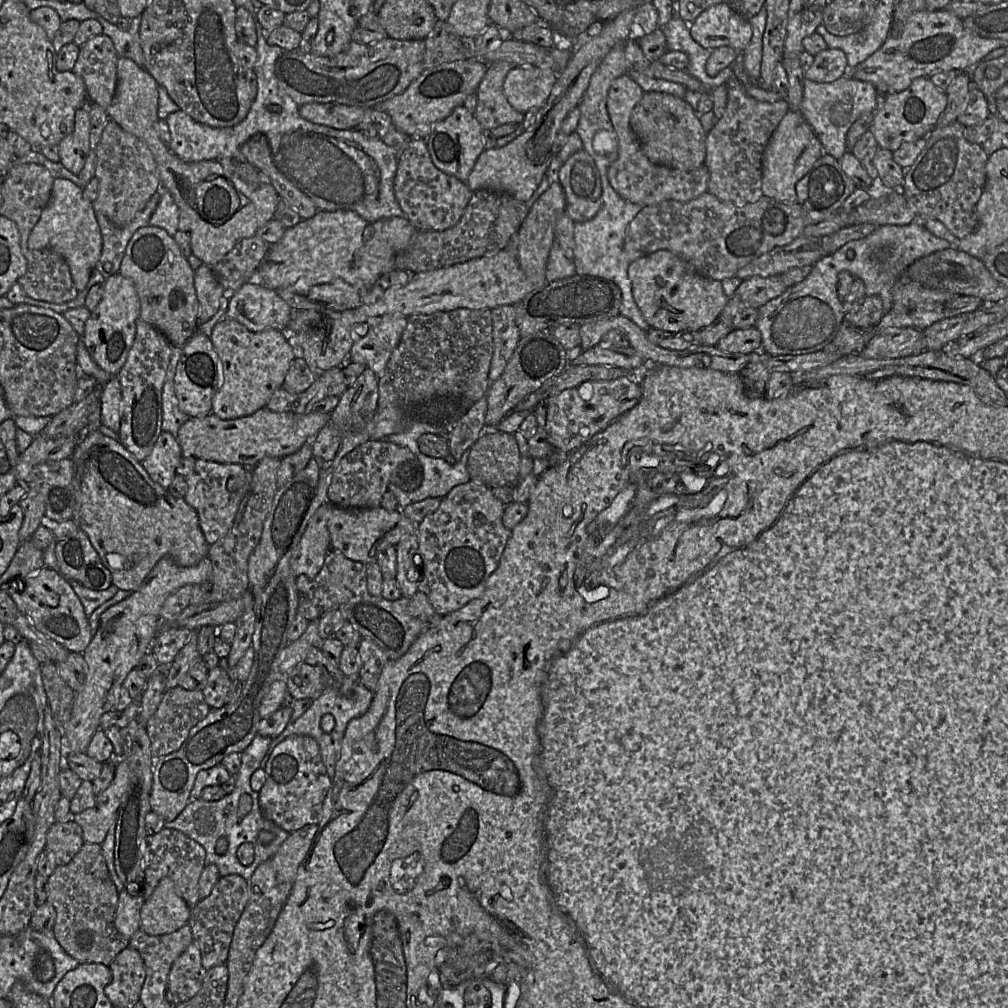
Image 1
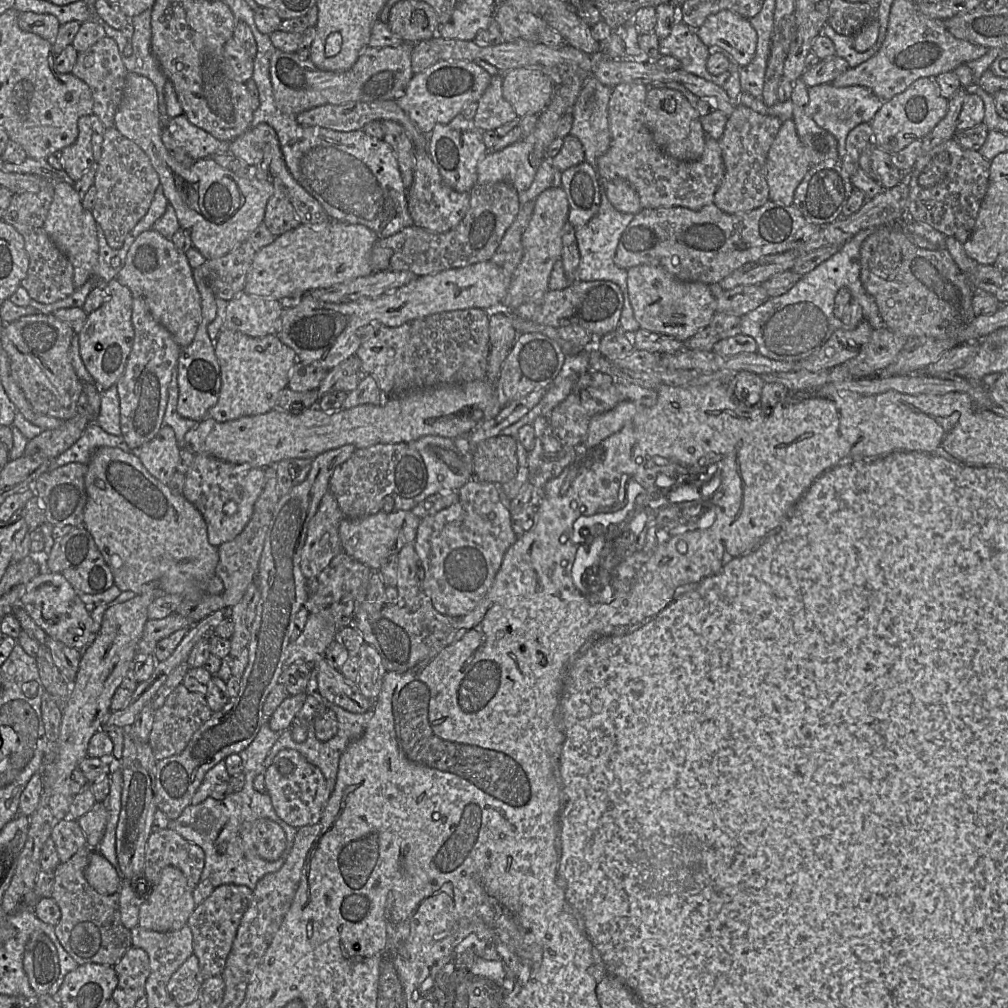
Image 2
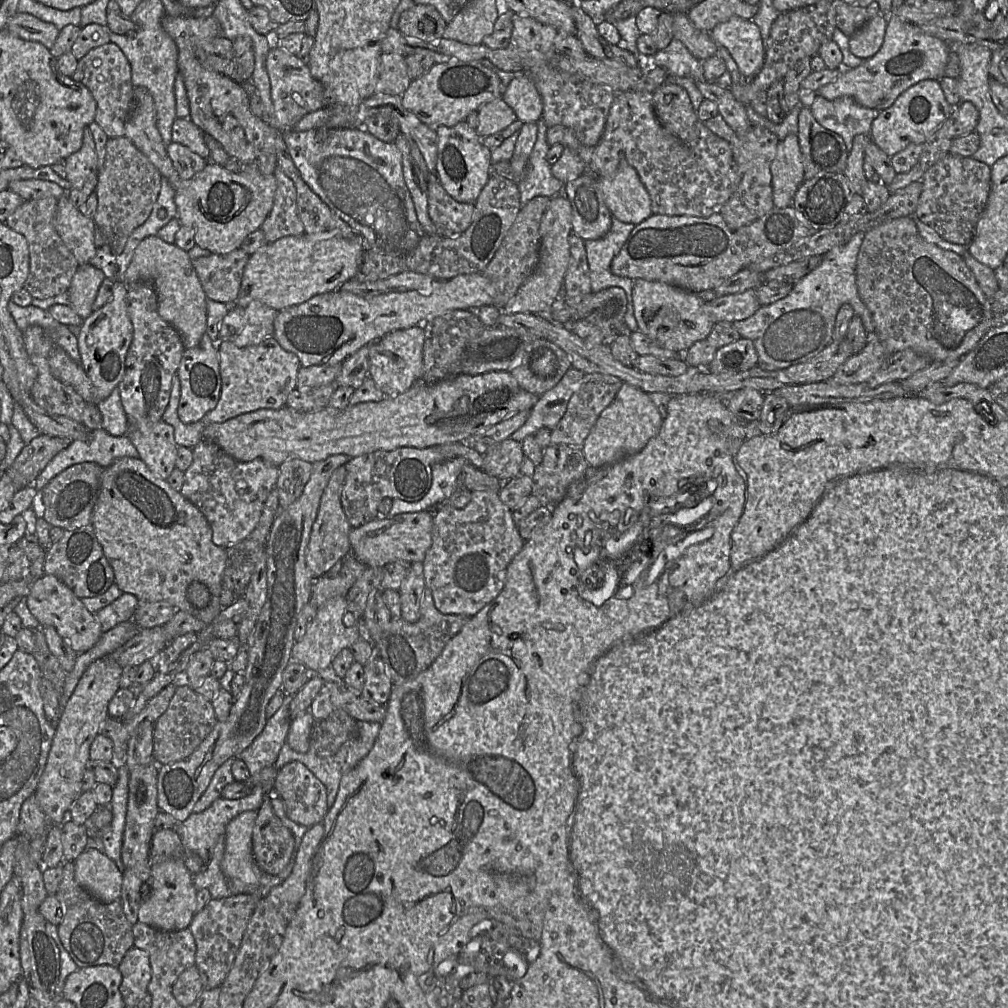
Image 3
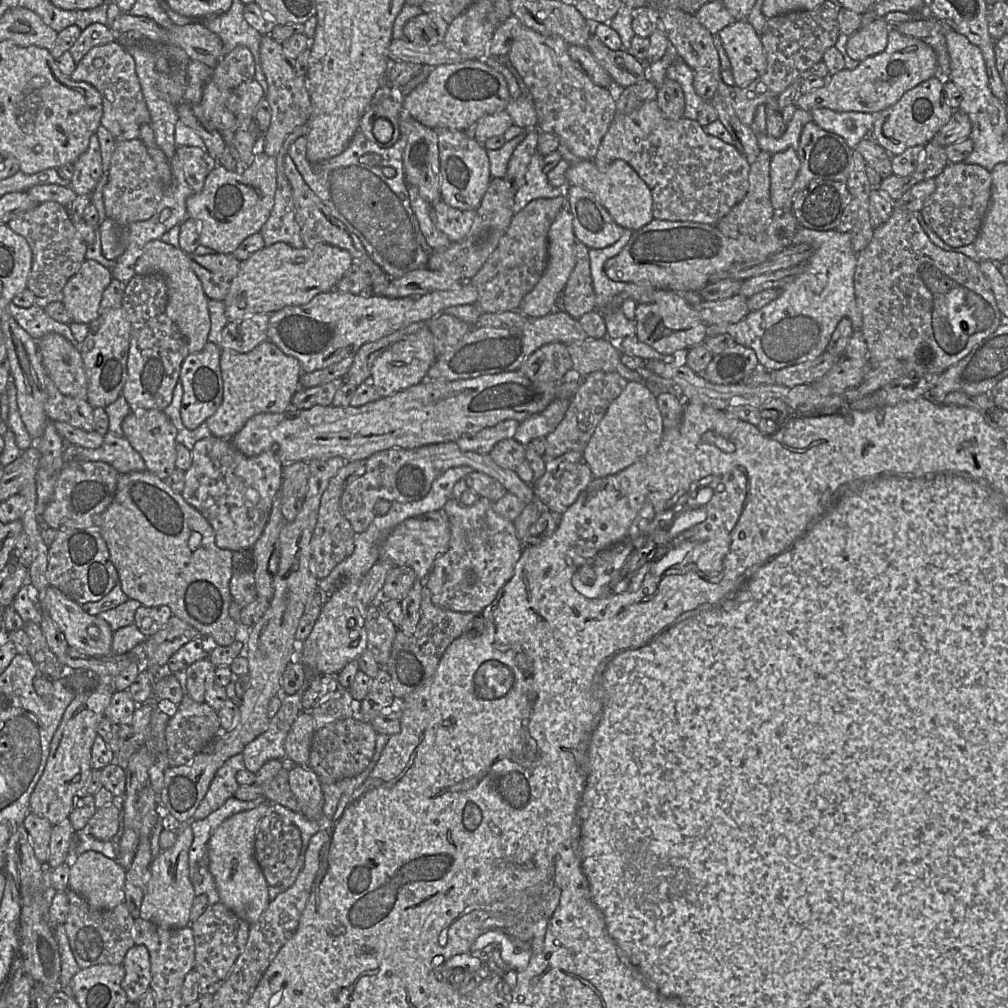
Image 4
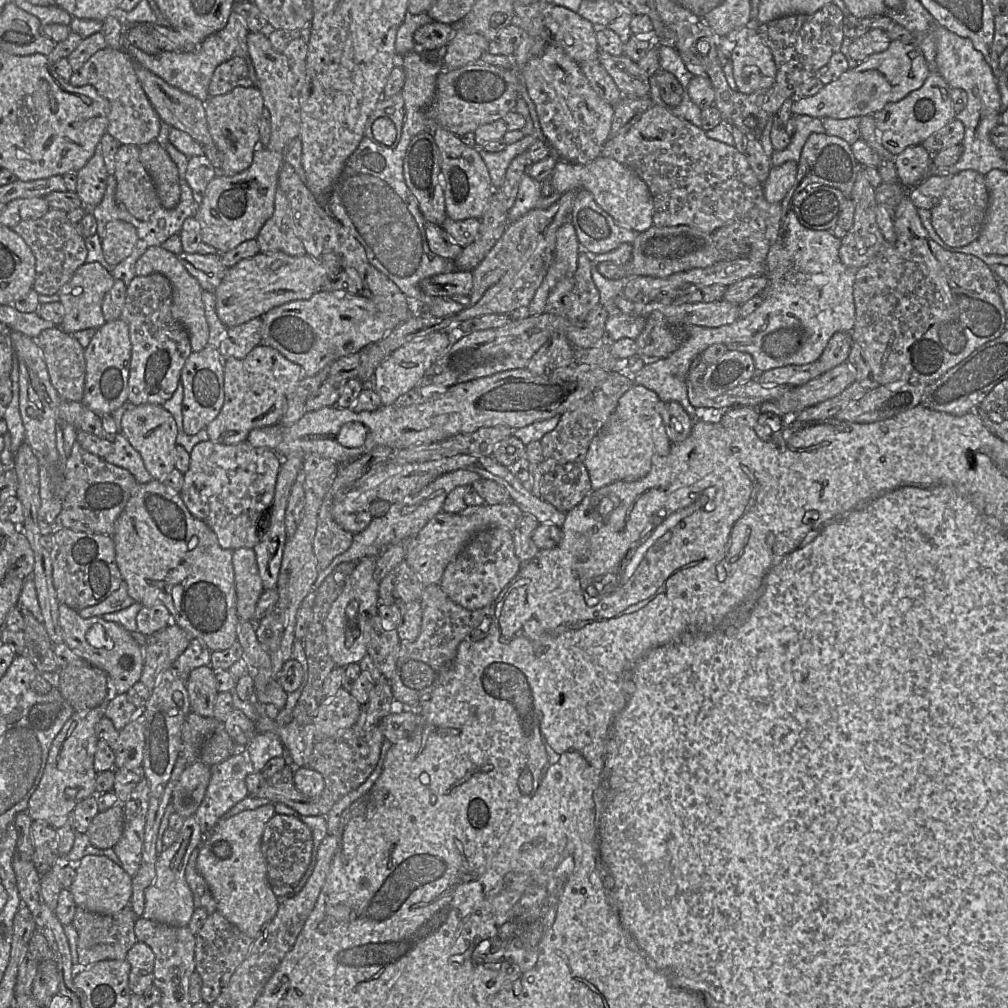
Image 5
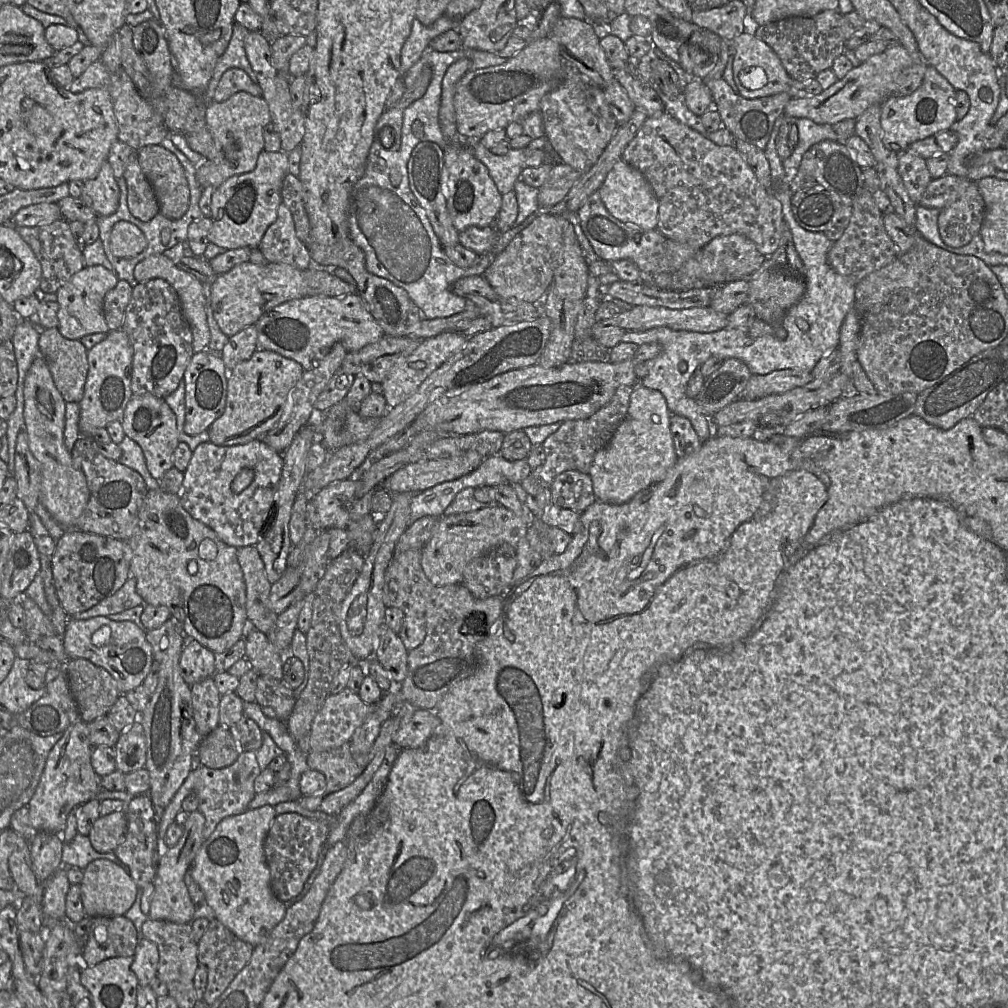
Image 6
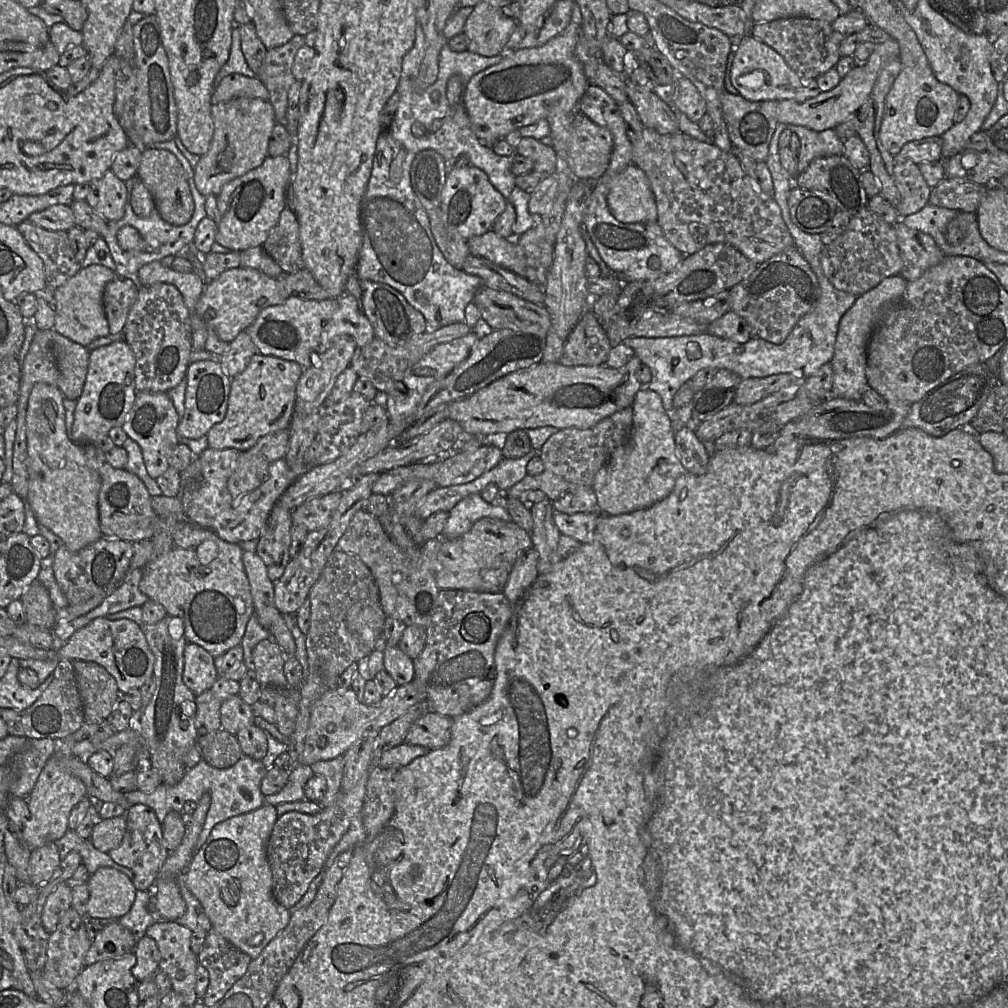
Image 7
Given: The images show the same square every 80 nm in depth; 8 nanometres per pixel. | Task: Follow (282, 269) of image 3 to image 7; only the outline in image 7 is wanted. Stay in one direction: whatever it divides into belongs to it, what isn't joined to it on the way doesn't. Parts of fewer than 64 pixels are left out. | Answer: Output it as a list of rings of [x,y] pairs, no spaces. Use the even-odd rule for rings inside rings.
[[[237,267],[226,270],[212,281],[206,282],[204,291],[196,305],[195,313],[204,321],[208,329],[215,331],[220,340],[230,343],[254,322],[261,310],[280,304],[286,299],[285,289],[284,294],[281,295],[278,279],[271,278],[256,269]]]

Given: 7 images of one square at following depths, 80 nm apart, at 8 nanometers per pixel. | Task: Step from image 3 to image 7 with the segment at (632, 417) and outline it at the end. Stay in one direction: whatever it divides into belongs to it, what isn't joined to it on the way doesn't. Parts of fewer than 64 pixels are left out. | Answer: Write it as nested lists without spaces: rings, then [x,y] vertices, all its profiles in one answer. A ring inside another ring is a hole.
[[[641,388],[631,407],[633,423],[628,440],[614,451],[592,483],[598,513],[615,516],[649,508],[664,500],[674,489],[677,479],[687,472],[677,454],[672,420],[663,406],[661,396],[655,391]]]

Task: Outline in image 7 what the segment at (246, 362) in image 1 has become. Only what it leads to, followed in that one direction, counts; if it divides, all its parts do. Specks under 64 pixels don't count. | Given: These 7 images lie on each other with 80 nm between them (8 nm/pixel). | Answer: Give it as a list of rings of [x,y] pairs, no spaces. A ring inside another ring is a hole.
[[[257,352],[245,370],[231,379],[228,408],[224,419],[208,432],[209,447],[234,448],[245,452],[261,437],[290,426],[298,380],[304,369],[294,361]]]

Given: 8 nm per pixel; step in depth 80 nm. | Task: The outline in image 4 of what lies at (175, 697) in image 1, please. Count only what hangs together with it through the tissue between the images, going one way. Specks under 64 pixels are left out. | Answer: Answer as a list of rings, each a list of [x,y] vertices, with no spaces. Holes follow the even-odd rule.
[[[185,693],[165,731],[170,767],[189,763],[220,732],[217,712]]]

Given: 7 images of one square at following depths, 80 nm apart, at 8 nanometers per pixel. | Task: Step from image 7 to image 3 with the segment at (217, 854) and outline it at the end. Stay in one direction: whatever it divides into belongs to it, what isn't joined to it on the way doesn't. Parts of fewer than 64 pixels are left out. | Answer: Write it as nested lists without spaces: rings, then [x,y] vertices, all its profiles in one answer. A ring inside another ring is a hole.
[[[245,811],[226,827],[225,851],[221,868],[232,895],[256,892],[263,871],[257,866],[252,850],[252,832],[258,811]]]

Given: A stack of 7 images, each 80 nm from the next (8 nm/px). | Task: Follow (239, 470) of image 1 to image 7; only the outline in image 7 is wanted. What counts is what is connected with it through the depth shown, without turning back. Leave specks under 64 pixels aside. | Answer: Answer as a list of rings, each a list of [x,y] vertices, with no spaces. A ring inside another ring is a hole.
[[[208,447],[197,457],[202,466],[203,485],[196,492],[181,492],[179,499],[189,520],[198,526],[214,531],[220,539],[231,544],[258,540],[265,530],[273,505],[280,496],[300,477],[292,471],[284,458],[272,462],[267,479],[255,490],[246,494],[238,506],[233,507],[227,484],[236,469],[241,451]]]

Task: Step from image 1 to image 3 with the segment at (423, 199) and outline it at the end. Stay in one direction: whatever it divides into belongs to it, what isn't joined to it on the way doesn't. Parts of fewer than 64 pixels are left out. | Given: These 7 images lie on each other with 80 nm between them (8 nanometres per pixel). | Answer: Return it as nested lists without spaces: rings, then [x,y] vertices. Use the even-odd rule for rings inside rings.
[[[437,173],[425,176],[428,196],[428,213],[437,234],[457,237],[467,230],[472,222],[474,205],[454,200],[442,187]]]

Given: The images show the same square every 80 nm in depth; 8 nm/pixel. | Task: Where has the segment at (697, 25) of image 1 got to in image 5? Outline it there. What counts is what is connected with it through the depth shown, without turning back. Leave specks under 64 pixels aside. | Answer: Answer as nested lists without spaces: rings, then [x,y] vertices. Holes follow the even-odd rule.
[[[744,26],[726,38],[731,44],[730,60],[738,91],[752,94],[770,88],[776,79],[776,65],[757,31]]]

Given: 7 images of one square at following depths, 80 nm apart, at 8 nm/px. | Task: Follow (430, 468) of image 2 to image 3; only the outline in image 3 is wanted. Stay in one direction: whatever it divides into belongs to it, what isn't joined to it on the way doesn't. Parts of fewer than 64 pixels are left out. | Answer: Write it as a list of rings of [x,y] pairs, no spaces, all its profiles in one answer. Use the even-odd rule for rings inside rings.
[[[454,458],[434,464],[431,470],[431,485],[424,497],[416,502],[393,499],[389,513],[380,516],[393,517],[402,513],[430,511],[440,506],[441,502],[450,498],[457,490],[456,481],[465,463],[467,461],[464,458]]]

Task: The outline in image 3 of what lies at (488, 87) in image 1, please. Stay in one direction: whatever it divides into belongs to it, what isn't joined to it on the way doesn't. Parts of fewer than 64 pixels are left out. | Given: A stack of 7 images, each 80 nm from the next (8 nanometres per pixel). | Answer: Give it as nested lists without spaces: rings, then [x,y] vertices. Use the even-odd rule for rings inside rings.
[[[499,96],[478,109],[477,134],[480,138],[500,133],[517,119],[510,106]]]

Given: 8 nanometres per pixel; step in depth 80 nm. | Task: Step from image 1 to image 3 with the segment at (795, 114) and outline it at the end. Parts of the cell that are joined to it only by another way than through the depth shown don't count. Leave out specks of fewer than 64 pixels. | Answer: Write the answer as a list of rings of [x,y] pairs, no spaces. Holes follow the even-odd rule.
[[[790,134],[779,141],[770,171],[774,206],[791,206],[796,191],[805,181],[798,134]]]

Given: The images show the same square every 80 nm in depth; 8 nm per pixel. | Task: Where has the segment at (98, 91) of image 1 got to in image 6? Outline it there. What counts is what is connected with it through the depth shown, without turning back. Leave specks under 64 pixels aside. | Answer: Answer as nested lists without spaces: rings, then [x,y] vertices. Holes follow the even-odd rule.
[[[101,59],[94,61],[69,85],[69,91],[72,93],[79,93],[89,88],[105,88],[109,91],[118,126],[118,141],[126,143],[135,151],[148,145],[161,145],[171,133],[166,128],[162,115],[144,100],[123,68],[112,73],[108,71]]]

